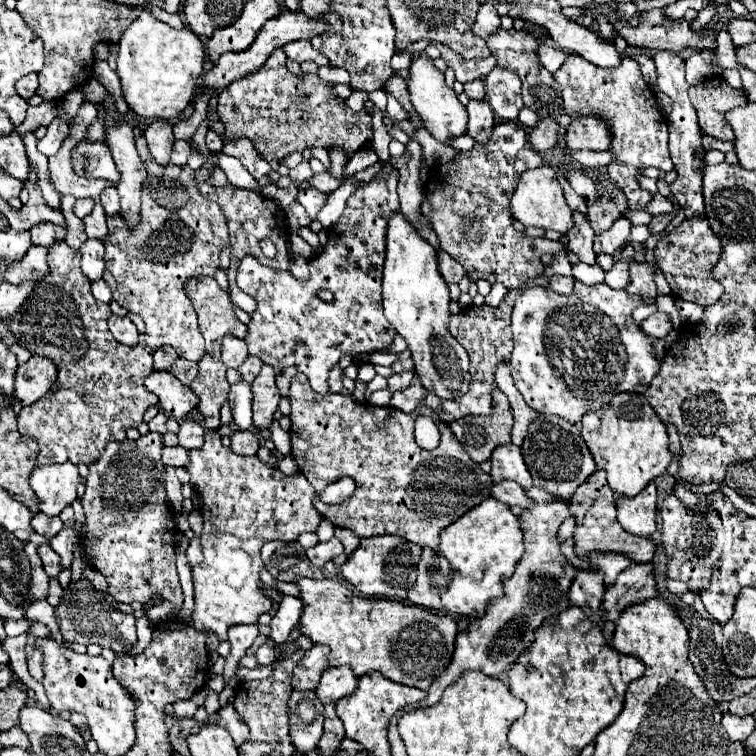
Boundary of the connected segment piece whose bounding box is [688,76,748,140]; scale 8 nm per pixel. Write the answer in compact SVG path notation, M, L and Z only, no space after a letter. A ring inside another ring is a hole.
M714 76L704 80L702 84L690 86L688 96L692 100L692 106L696 108L700 128L706 134L720 140L734 140L734 132L724 120L724 114L748 102L744 90L734 90L722 80L722 76Z

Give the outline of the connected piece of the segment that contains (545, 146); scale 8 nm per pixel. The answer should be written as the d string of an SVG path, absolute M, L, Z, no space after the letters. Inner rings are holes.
M562 114L562 118L542 118L540 124L536 124L528 136L530 140L530 146L536 150L536 152L544 152L544 150L550 150L556 146L558 142L558 124L562 126L568 126L570 124L570 116L568 114Z

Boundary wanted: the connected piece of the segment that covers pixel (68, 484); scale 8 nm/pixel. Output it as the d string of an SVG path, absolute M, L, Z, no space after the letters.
M70 462L36 466L30 474L30 486L40 502L38 510L46 516L58 516L78 498L78 482L82 482L78 468Z

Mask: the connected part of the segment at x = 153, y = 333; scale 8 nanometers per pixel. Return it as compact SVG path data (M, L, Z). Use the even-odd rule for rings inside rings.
M144 136L136 138L136 148L146 164L146 180L142 184L142 206L140 206L140 224L128 228L124 218L118 216L106 216L108 234L102 240L104 242L104 282L112 290L112 300L118 302L128 312L136 312L142 316L146 324L146 346L152 350L158 350L162 346L172 346L176 354L184 360L198 362L204 356L204 340L198 330L198 322L194 316L194 308L184 294L184 282L190 276L198 274L214 274L216 268L210 264L210 260L220 260L220 250L228 246L228 224L226 216L220 208L220 204L204 198L196 186L194 170L190 166L176 166L176 164L158 164L150 152Z

